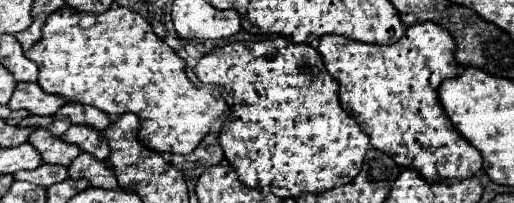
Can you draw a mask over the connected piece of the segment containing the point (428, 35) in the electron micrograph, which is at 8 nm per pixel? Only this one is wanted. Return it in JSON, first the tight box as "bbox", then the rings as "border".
{"bbox":[319,22,481,180],"border":[[[421,22],[407,28],[395,44],[359,44],[345,36],[323,36],[319,42],[329,74],[339,80],[339,102],[369,134],[375,150],[387,152],[399,166],[417,170],[425,180],[471,178],[481,166],[481,152],[455,132],[445,116],[437,88],[445,78],[461,72],[455,60],[455,40],[435,24]]]}

